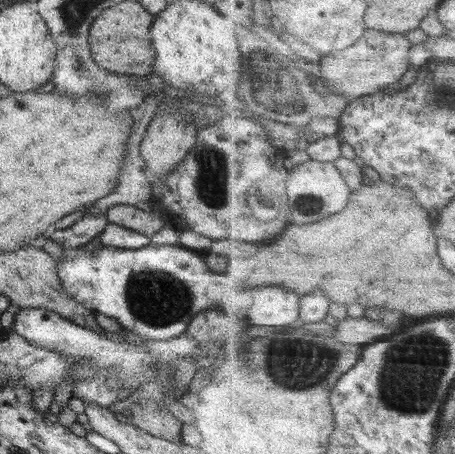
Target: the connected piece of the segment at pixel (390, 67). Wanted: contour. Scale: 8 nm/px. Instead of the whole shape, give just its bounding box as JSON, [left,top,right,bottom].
[317,29,412,101]

